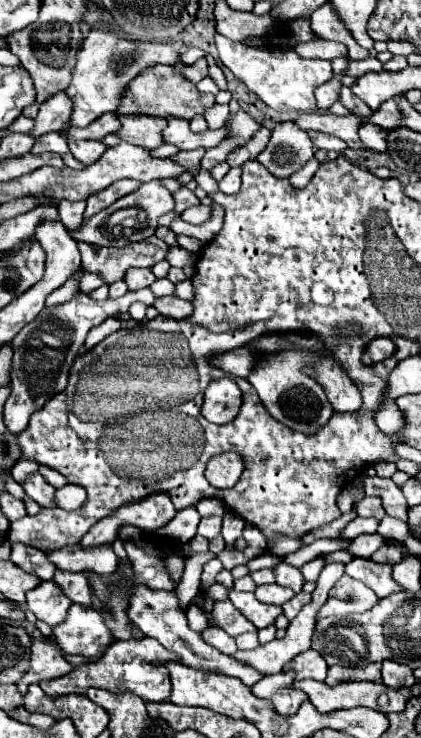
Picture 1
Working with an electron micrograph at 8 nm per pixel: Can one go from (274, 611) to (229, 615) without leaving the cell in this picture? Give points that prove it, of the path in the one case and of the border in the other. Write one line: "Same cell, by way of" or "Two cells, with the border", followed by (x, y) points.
Two cells, with the border (228, 599), (235, 605), (235, 608), (238, 608), (241, 611), (241, 614), (243, 614), (243, 616), (245, 616), (247, 620), (250, 620), (258, 629)

